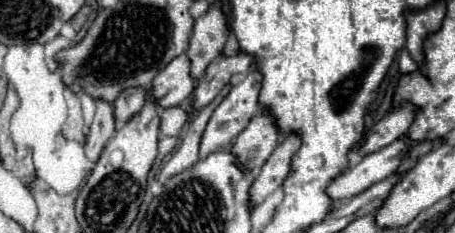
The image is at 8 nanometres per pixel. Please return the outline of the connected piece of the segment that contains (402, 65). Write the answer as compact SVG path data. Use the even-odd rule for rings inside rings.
M403 49L401 55L399 55L399 71L401 71L401 73L413 73L413 71L419 71L419 65L411 59L411 55L409 55L407 49Z

